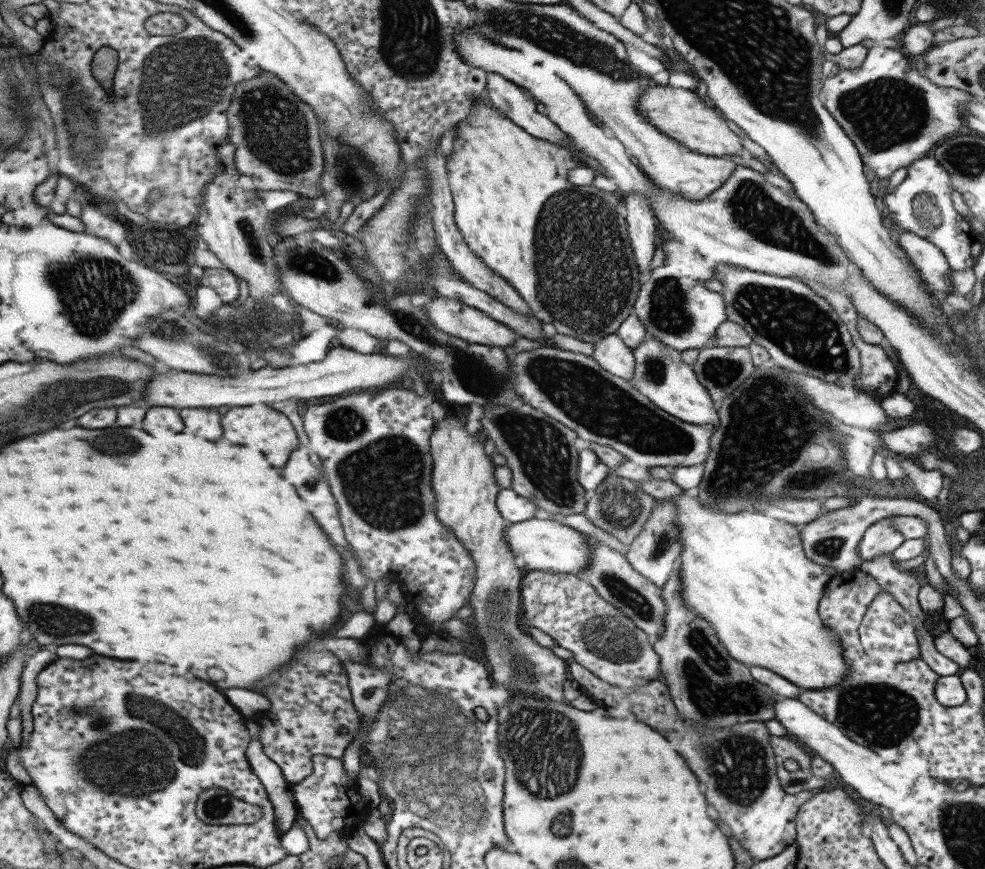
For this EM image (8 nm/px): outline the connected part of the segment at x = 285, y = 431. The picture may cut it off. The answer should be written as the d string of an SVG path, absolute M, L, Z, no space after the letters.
M263 404L227 410L223 414L223 418L221 418L222 428L223 438L227 438L231 444L243 444L249 450L263 454L267 458L269 466L273 466L273 468L283 466L285 460L287 460L287 456L291 454L291 450L295 450L299 446L289 420L283 414L271 410L271 408L263 406Z

